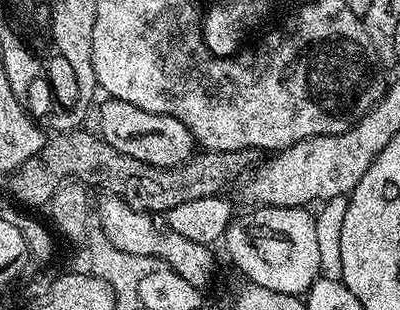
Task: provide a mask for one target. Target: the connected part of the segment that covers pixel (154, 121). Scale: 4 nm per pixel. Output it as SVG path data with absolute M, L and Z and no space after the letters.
M106 98L104 102L95 127L102 139L119 152L130 154L151 166L161 167L179 166L194 155L195 140L183 121L170 115L156 115L119 99Z

